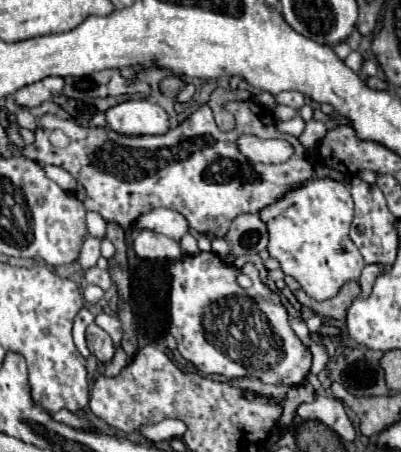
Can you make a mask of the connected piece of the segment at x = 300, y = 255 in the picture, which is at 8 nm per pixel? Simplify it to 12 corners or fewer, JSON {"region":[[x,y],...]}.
{"region":[[310,178],[258,212],[314,300],[358,280],[346,184]]}

